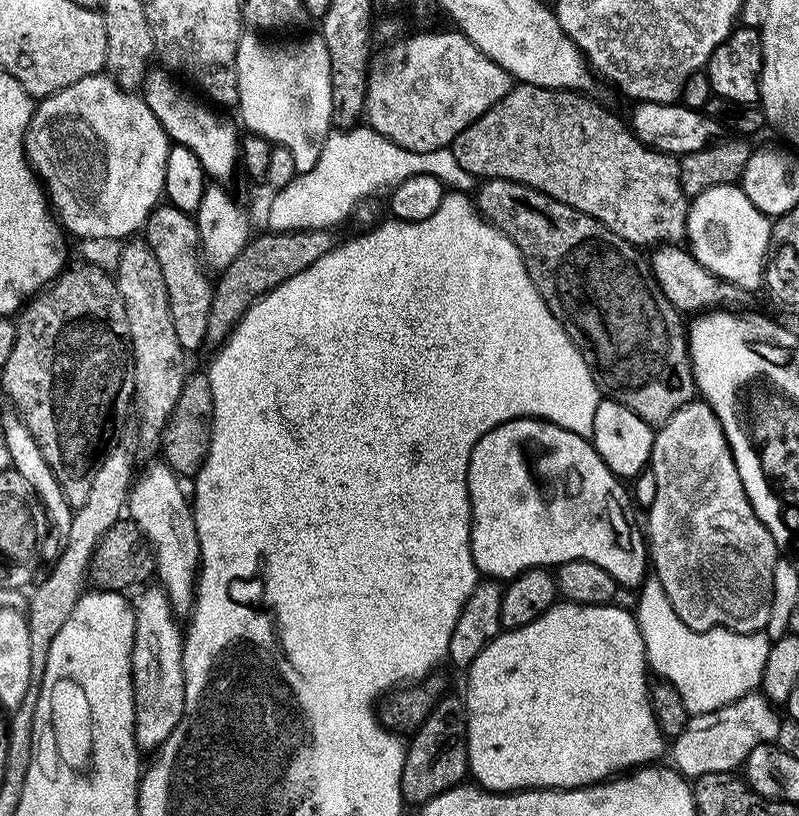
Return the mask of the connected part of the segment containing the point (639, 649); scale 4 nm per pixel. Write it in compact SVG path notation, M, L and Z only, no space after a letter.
M557 602L552 607L547 608L538 618L534 618L534 622L526 622L526 626L518 626L501 631L499 636L486 646L486 650L482 650L482 654L478 654L478 658L474 658L474 662L466 669L468 676L468 685L462 691L462 699L464 701L464 709L468 712L468 771L471 779L475 781L481 788L487 788L490 792L518 792L521 790L567 790L569 788L586 788L590 784L599 784L607 781L613 774L624 774L629 770L635 770L641 766L651 765L660 755L665 755L666 738L660 732L660 728L656 725L656 719L652 713L652 704L648 701L648 685L650 683L649 673L646 671L646 657L644 655L644 639L636 625L635 615L631 611L628 612L624 608L616 608L615 603L610 604L569 604L567 602Z

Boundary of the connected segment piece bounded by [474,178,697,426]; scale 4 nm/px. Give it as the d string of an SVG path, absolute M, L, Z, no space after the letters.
M485 179L475 189L474 203L476 211L489 224L493 224L499 232L506 234L506 238L510 238L510 242L514 242L514 246L518 246L528 271L528 277L534 282L538 294L544 299L546 306L554 314L554 318L558 318L558 322L564 327L576 349L580 351L581 358L588 361L588 369L592 371L594 382L607 399L617 400L619 404L626 406L634 414L638 414L638 418L642 418L653 426L665 424L678 409L693 400L697 395L696 379L692 373L692 359L688 357L688 329L685 317L668 301L666 294L662 294L662 290L652 273L651 263L646 259L646 256L640 253L643 251L637 245L628 240L623 240L618 234L614 234L614 230L610 230L602 222L598 222L594 218L590 218L586 214L582 214L546 194L534 190L530 186L519 184L513 180Z

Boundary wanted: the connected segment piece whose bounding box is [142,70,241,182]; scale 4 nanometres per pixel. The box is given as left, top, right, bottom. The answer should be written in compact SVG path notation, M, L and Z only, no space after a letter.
M149 71L144 79L142 99L146 102L146 106L150 106L154 118L158 118L158 122L162 122L172 144L181 144L194 150L198 162L202 162L205 177L212 179L213 176L216 179L213 181L228 182L224 180L230 179L236 170L238 172L238 161L241 159L241 141L238 139L235 126L226 117L219 116L219 114L224 114L213 110L207 103L197 99L195 95L193 95L194 97L187 96L179 88L181 85L167 71L159 71Z

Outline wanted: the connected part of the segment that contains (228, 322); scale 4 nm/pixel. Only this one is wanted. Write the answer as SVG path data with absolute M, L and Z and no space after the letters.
M311 228L301 232L265 231L265 236L253 235L248 244L226 266L215 281L210 302L210 318L206 325L206 341L209 345L219 346L227 340L236 328L237 322L244 317L246 310L256 300L261 300L270 290L274 290L282 282L294 278L294 274L302 274L318 258L330 254L337 247L338 240L326 228Z

